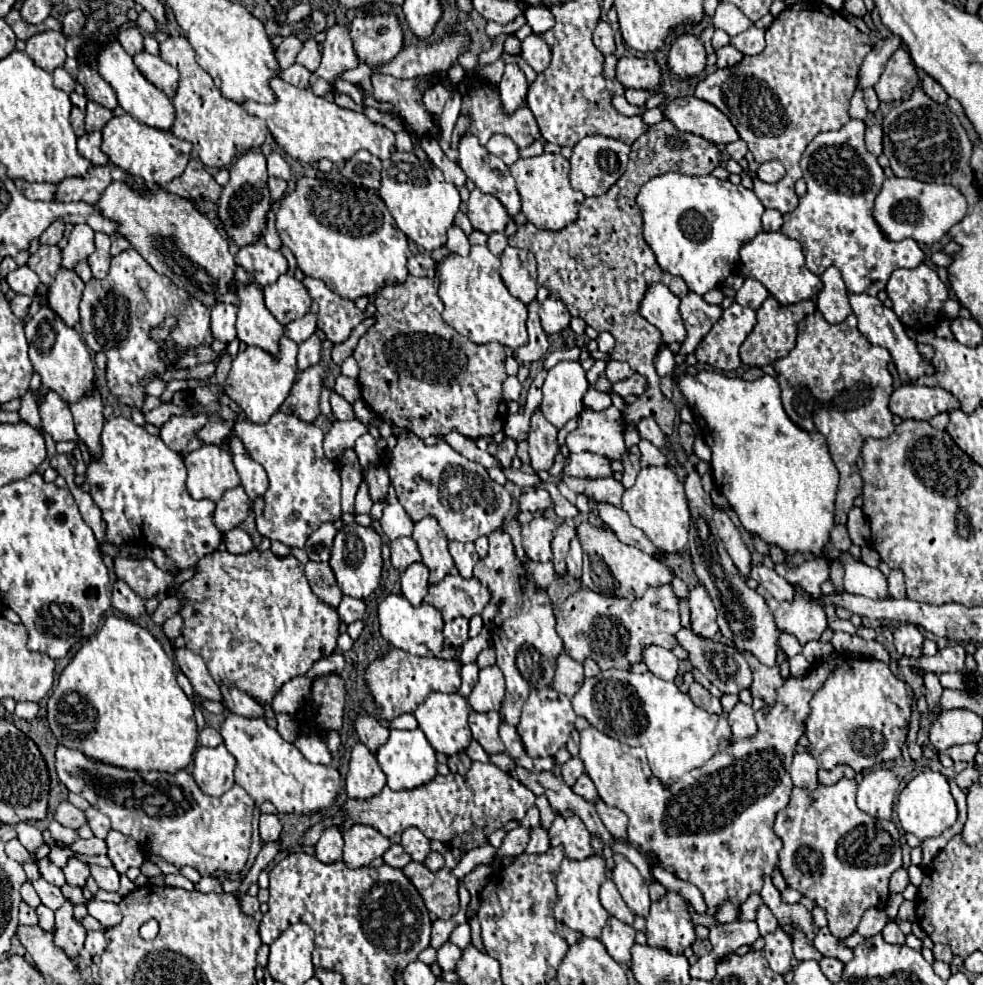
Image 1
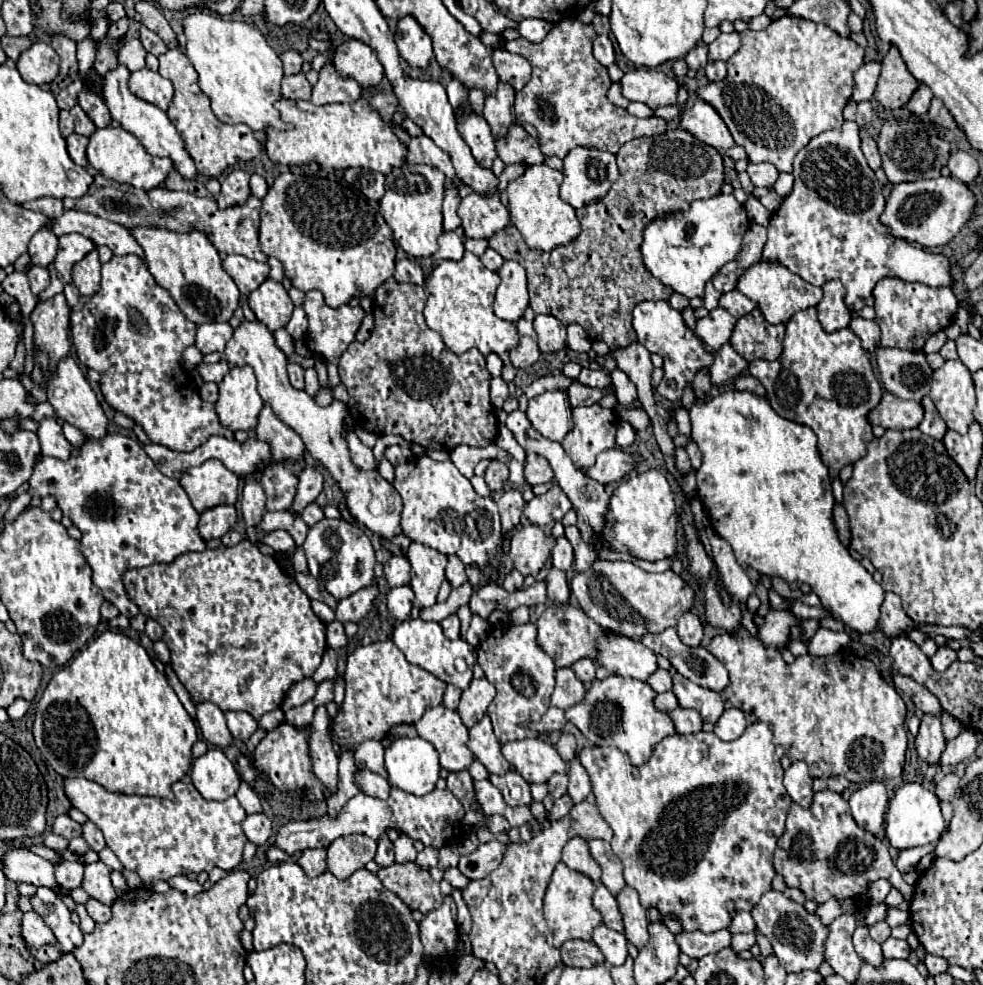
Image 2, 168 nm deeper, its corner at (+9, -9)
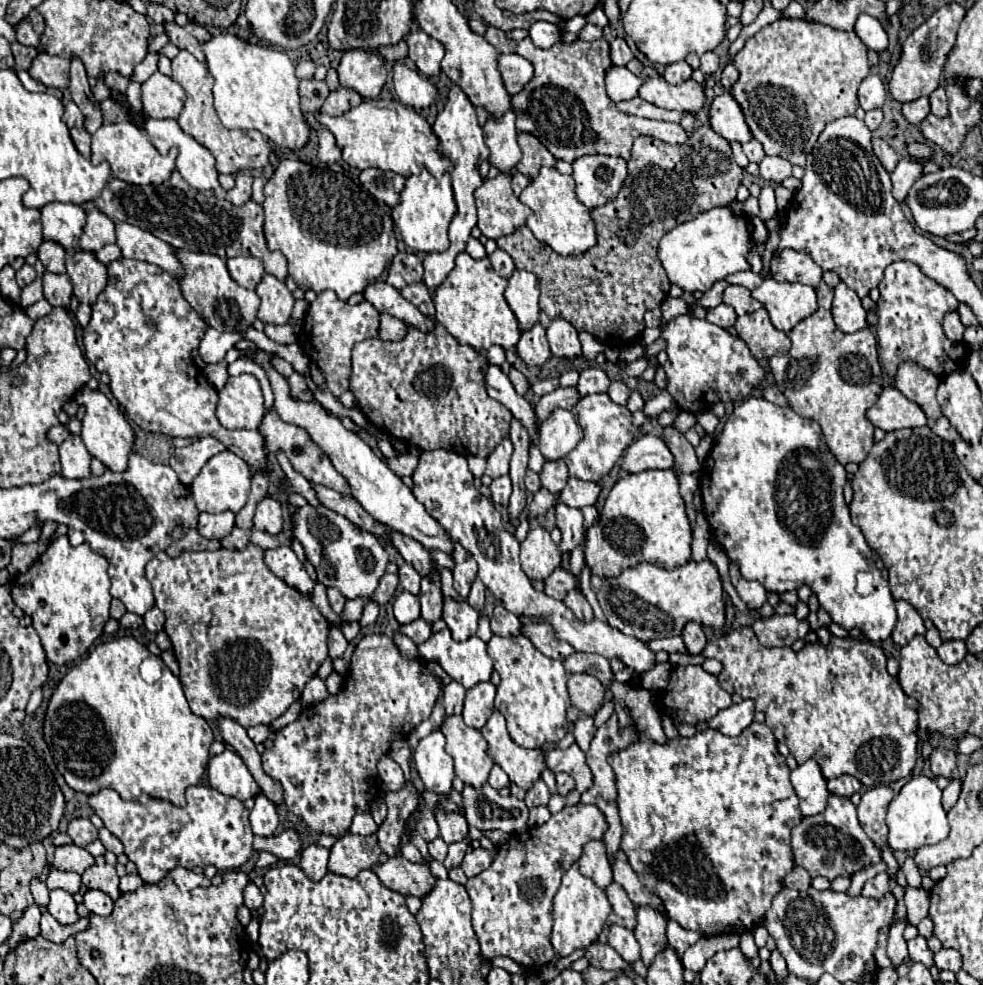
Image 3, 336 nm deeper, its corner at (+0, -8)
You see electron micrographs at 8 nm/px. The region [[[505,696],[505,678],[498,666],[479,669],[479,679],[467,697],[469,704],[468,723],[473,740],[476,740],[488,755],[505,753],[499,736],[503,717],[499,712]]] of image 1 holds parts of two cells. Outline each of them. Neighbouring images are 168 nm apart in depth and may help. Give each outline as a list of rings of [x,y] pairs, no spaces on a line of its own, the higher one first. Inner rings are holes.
[[[498,666],[479,669],[479,679],[467,697],[467,704],[473,712],[499,711],[505,696],[505,678]]]
[[[469,711],[468,723],[473,740],[476,740],[488,755],[505,753],[504,743],[499,736],[503,717],[499,711],[473,712]]]

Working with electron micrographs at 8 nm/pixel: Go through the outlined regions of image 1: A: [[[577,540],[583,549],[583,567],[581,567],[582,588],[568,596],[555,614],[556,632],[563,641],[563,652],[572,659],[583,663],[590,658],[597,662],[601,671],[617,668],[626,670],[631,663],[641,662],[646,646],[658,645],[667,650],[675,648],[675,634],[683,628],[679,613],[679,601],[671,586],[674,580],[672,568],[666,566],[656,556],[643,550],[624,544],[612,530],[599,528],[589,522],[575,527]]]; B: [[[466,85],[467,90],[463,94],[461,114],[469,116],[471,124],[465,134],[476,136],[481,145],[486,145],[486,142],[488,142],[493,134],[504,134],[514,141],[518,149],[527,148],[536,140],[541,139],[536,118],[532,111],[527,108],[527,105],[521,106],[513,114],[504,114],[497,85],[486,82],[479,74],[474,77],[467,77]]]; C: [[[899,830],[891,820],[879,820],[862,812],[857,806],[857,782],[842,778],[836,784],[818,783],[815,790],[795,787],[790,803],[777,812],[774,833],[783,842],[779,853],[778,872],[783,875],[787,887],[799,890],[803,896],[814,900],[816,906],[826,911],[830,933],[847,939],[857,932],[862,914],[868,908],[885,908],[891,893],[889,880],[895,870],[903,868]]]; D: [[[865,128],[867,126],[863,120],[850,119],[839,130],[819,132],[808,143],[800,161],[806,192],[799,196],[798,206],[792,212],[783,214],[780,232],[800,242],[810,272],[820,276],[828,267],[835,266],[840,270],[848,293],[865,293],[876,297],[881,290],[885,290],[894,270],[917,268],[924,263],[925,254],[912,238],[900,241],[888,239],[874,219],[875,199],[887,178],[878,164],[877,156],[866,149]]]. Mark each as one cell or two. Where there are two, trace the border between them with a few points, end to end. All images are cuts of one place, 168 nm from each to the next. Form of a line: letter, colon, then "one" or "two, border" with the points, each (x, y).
A: two, border (670, 585), (652, 586), (640, 597), (632, 599), (598, 593), (582, 586)
B: one
C: one
D: one

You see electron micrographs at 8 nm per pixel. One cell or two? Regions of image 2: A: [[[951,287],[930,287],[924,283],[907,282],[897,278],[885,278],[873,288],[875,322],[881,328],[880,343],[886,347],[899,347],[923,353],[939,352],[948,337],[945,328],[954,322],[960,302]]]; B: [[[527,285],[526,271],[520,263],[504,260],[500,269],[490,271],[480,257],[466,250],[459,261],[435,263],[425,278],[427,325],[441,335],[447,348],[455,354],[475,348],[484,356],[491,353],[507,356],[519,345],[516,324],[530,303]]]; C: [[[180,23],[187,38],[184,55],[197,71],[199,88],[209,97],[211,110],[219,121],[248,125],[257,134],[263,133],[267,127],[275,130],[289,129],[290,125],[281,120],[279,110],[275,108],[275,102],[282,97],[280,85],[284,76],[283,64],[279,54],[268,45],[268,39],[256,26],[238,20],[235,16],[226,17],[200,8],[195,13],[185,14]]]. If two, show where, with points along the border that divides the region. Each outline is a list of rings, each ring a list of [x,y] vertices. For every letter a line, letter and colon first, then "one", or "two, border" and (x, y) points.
A: two, border (943, 330), (937, 330), (923, 344), (922, 350)
B: two, border (496, 272), (499, 281), (494, 293), (493, 311), (501, 318), (510, 320), (515, 324)
C: one

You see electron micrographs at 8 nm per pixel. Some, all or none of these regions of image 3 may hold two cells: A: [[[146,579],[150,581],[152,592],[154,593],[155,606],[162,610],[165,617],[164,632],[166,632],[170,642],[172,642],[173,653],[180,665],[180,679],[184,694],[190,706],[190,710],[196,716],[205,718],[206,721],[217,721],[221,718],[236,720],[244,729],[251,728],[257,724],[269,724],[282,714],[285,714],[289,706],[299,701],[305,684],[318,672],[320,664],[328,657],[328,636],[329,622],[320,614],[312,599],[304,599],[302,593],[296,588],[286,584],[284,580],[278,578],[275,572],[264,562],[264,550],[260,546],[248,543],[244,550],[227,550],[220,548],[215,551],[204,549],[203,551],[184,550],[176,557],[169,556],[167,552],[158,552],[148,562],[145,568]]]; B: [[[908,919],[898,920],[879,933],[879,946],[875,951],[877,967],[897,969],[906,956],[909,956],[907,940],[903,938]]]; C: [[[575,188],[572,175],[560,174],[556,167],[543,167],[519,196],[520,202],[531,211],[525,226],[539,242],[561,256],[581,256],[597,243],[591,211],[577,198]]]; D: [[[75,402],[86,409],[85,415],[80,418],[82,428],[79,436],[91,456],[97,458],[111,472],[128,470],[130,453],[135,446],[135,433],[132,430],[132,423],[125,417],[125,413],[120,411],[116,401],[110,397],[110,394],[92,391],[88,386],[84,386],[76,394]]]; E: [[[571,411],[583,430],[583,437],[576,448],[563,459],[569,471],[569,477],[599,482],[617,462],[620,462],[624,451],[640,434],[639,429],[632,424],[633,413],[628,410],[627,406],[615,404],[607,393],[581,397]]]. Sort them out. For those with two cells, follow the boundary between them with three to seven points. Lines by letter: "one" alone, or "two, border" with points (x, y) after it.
A: one
B: two, border (888, 928), (885, 950), (887, 956), (896, 967)
C: one
D: one
E: one

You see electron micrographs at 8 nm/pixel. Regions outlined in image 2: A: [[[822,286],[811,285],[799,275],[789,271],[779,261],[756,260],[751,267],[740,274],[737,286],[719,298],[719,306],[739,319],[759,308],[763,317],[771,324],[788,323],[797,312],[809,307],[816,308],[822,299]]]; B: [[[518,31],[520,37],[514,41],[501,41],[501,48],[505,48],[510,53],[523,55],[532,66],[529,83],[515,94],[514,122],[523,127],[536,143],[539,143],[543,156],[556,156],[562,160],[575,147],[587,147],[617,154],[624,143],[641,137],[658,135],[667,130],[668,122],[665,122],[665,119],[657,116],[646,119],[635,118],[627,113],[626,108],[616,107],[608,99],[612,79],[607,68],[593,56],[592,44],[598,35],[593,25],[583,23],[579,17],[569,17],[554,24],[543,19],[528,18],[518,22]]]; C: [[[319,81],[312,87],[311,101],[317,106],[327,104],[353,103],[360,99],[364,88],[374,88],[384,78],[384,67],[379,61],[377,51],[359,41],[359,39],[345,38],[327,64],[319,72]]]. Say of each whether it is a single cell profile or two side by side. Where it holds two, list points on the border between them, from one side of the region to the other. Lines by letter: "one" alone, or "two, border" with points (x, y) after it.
A: two, border (736, 288), (748, 296), (757, 307)
B: two, border (553, 24), (539, 42), (532, 42), (523, 36), (520, 37)
C: two, border (331, 57), (334, 67), (342, 76), (353, 78), (363, 88)

